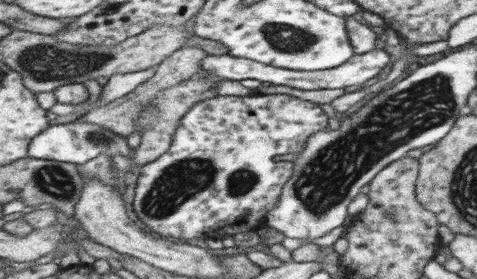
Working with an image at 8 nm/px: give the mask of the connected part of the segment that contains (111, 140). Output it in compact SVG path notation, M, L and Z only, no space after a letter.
M72 121L65 124L53 124L43 129L39 138L31 142L31 159L42 159L55 162L64 162L81 166L84 162L94 160L99 154L113 157L115 155L128 157L133 150L129 150L127 142L121 135L113 133L99 124L90 122Z

